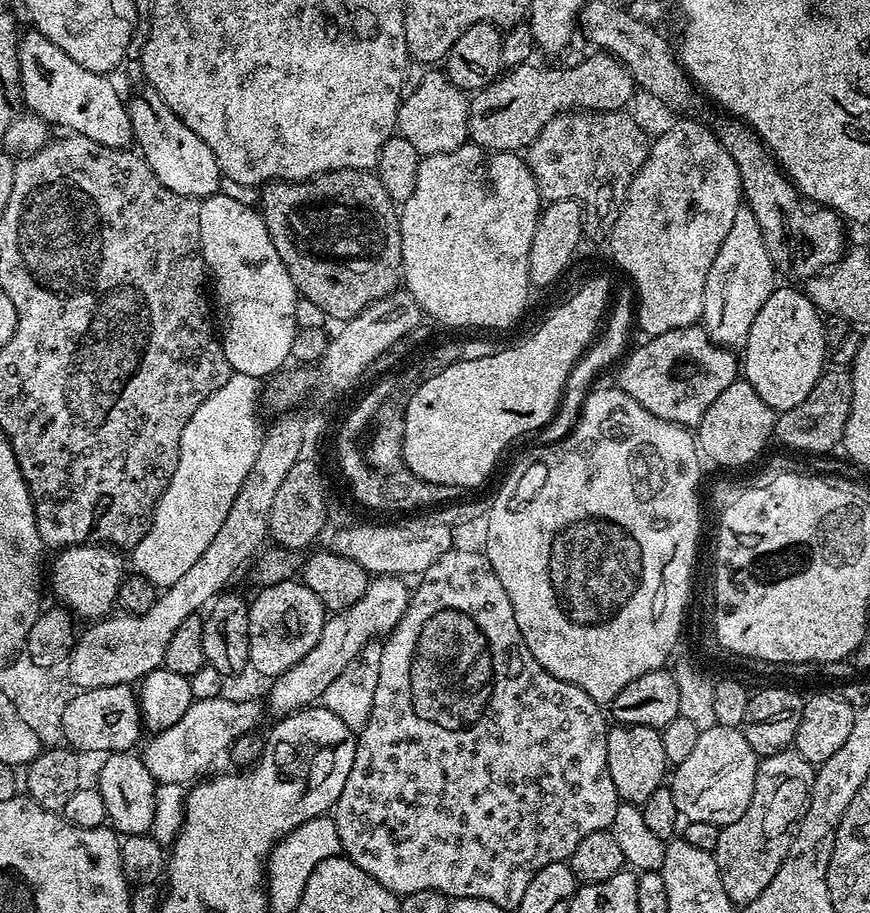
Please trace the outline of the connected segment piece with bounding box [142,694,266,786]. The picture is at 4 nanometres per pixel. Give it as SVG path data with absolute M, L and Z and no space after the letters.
M224 694L205 700L193 700L190 710L186 710L186 714L182 714L174 726L155 733L151 737L152 741L143 745L144 764L160 784L188 786L199 781L205 775L203 772L219 756L223 757L239 736L257 727L256 723L263 718L264 712L266 716L265 705L261 701L260 704L256 700L227 700Z

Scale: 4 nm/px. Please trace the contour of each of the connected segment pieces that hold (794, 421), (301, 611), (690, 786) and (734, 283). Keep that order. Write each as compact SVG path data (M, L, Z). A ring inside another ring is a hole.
M828 370L818 378L814 390L790 410L779 413L774 429L775 439L796 452L828 452L844 438L844 423L852 401L852 377L844 370Z
M296 578L261 587L259 591L248 605L248 663L251 671L275 678L314 650L318 634L322 634L326 610L314 598L314 590Z
M716 723L712 728L703 729L686 762L675 765L671 773L674 806L685 821L710 822L721 826L738 822L738 818L746 814L746 806L750 806L750 798L754 794L757 763L757 754L750 742L746 742L740 728Z
M741 206L734 214L734 220L718 254L710 274L706 274L704 291L704 315L702 327L711 340L722 348L739 349L758 318L766 298L778 287L778 273L766 254L766 242L762 242L762 230L758 230L758 218L751 208Z

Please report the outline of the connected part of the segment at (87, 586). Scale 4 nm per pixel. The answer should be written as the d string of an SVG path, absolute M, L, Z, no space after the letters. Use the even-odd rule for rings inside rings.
M99 542L74 544L62 551L56 579L56 589L62 593L59 603L77 617L89 616L88 620L92 622L107 617L113 611L112 604L114 608L117 603L126 575L126 560L119 554L115 547Z

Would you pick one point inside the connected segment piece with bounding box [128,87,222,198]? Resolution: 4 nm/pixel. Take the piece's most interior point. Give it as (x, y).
(181, 161)

